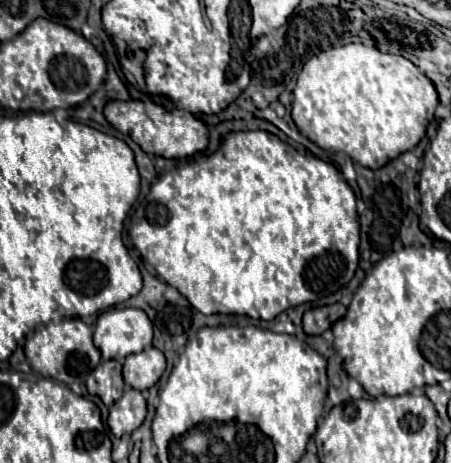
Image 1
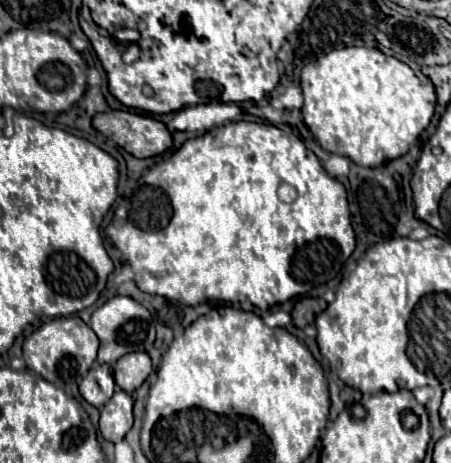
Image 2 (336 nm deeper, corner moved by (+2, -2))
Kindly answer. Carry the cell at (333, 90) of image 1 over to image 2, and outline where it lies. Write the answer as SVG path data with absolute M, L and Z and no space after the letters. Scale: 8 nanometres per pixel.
M341 48L321 56L301 70L301 90L305 104L303 120L323 150L351 158L359 166L381 166L403 156L419 134L429 126L435 110L435 88L427 76L417 76L407 64L385 56L377 48Z

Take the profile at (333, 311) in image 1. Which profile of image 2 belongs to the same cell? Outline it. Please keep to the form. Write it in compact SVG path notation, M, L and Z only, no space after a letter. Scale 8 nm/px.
M303 298L295 304L291 316L293 316L293 324L297 328L305 328L307 324L315 322L315 316L319 312L323 312L327 308L327 302L321 298Z

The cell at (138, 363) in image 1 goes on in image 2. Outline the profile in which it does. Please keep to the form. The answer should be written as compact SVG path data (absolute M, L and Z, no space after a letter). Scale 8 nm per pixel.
M133 352L131 356L121 356L115 362L113 376L121 390L133 394L153 372L153 364L147 352Z

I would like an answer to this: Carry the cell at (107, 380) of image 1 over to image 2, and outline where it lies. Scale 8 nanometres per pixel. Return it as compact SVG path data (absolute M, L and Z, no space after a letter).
M108 364L91 368L79 384L81 396L95 408L101 408L113 396L115 388L113 368Z

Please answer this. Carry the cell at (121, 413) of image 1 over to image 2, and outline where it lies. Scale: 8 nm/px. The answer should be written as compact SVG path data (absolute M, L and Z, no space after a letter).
M117 388L113 398L101 408L99 430L105 440L119 442L125 438L131 426L133 426L133 398Z

